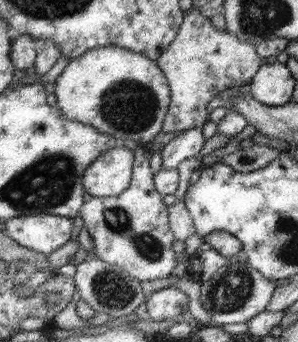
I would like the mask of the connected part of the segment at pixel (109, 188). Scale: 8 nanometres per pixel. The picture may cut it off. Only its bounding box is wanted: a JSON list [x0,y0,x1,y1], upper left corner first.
[85,145,135,198]

